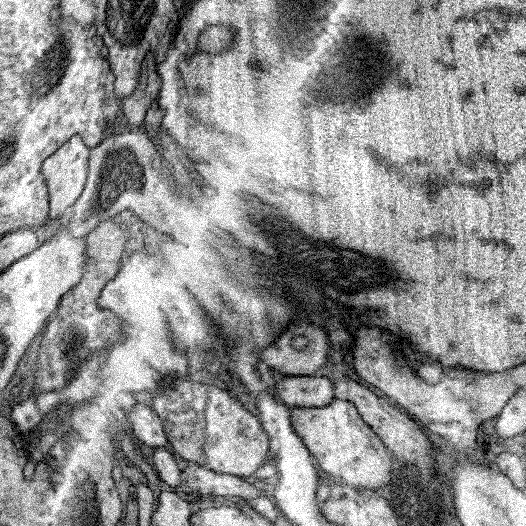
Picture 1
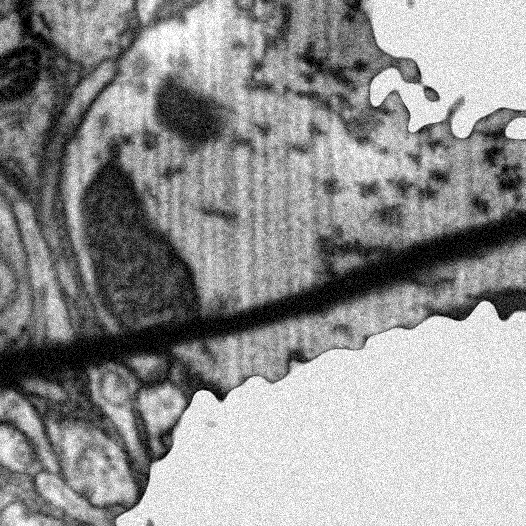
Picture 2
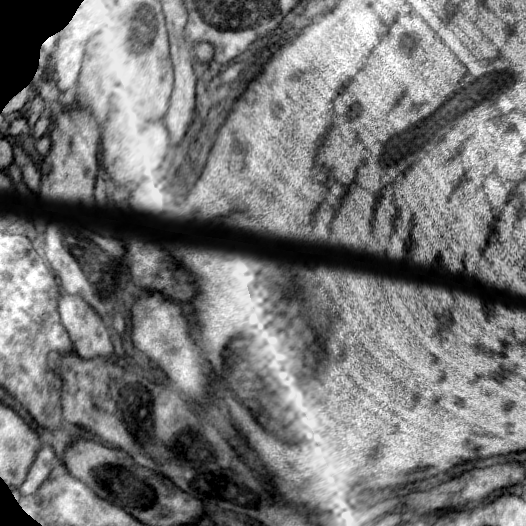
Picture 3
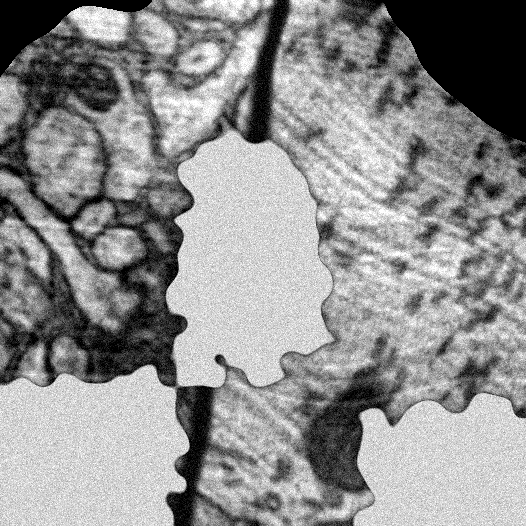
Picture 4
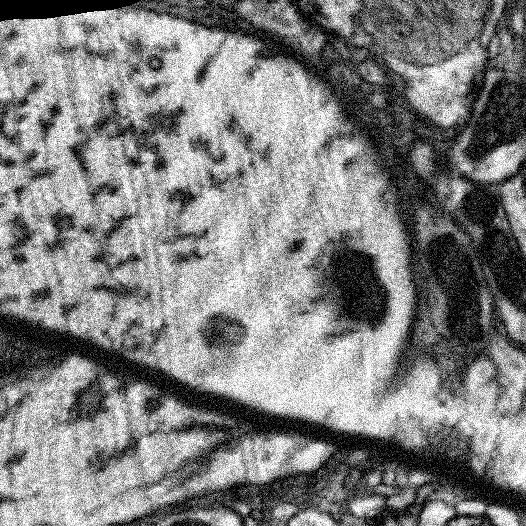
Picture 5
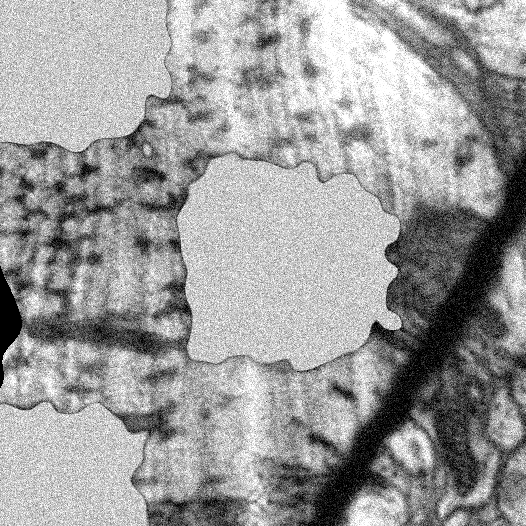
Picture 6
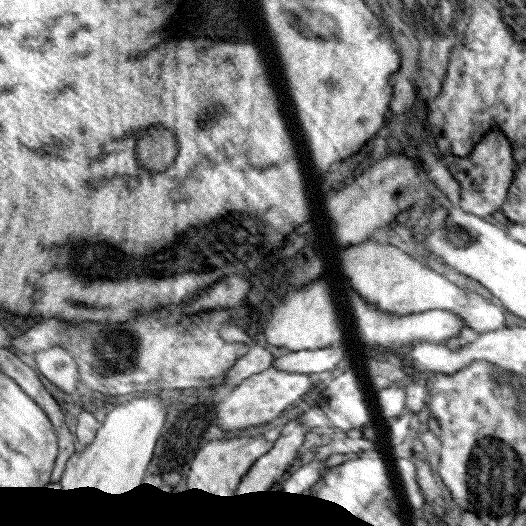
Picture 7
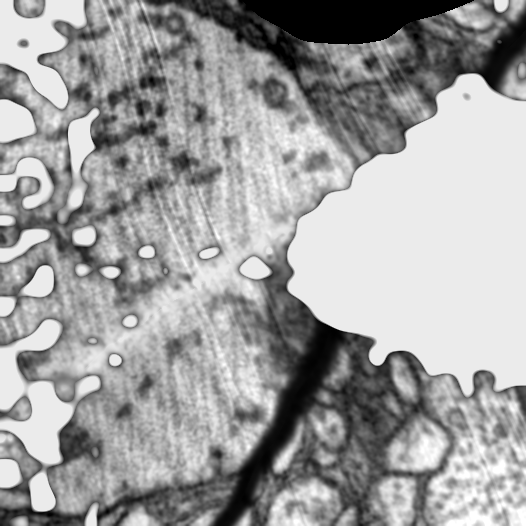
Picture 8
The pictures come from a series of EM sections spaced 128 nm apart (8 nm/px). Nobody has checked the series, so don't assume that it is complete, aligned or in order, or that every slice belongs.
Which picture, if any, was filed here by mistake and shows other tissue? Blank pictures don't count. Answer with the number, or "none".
none

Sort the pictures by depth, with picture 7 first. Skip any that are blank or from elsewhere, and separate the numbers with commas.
7, 1, 4, 2, 8, 6, 3, 5

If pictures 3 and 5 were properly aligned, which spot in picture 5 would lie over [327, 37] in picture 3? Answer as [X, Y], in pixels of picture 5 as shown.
[119, 502]

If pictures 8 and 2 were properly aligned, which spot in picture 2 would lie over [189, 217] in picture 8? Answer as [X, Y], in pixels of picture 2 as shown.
[240, 173]

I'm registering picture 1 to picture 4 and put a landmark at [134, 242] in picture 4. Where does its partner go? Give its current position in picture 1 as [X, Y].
[315, 349]

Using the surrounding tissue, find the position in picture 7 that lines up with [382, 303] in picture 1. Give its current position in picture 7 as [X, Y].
[212, 279]

